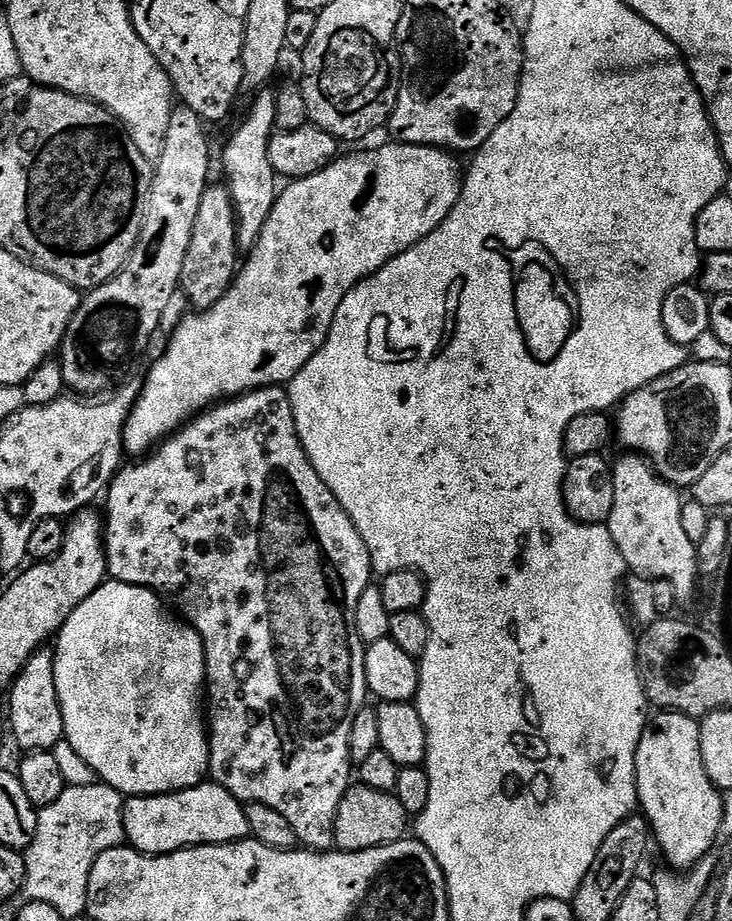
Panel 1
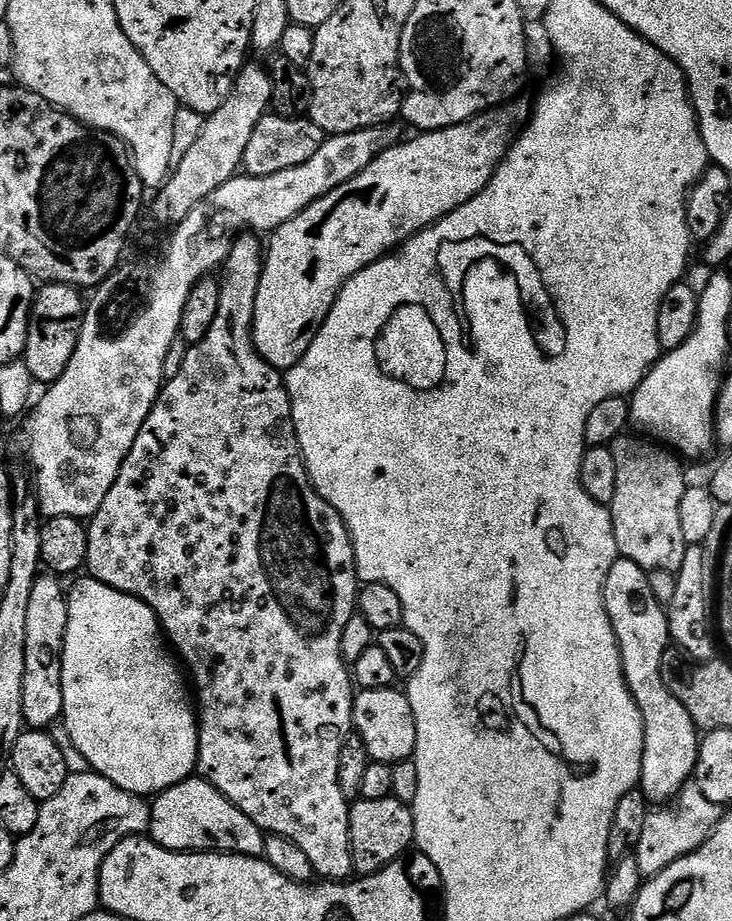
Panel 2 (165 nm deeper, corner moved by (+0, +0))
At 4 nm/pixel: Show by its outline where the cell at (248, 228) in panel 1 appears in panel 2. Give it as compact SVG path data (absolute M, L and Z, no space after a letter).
M241 234L232 241L232 249L224 259L218 276L218 314L206 338L187 349L179 373L161 387L156 405L150 410L142 430L138 430L138 438L134 438L134 446L130 446L130 454L126 462L122 462L122 470L114 486L110 486L110 494L106 494L102 506L91 517L87 525L86 568L92 571L89 572L91 579L110 586L116 592L137 596L159 618L167 643L182 661L198 701L200 745L196 772L199 779L213 784L265 834L281 836L294 842L294 846L299 846L306 853L306 858L310 858L310 866L317 877L328 882L344 882L353 875L354 869L348 833L350 802L342 794L338 782L338 754L342 754L346 738L354 732L354 681L342 658L342 630L346 630L346 622L350 622L357 611L356 559L352 539L340 512L317 494L308 471L304 469L304 457L300 454L300 443L294 430L292 399L288 397L285 377L281 369L270 366L260 357L252 337L254 302L258 298L258 286L264 269L260 240L261 237L256 234Z

